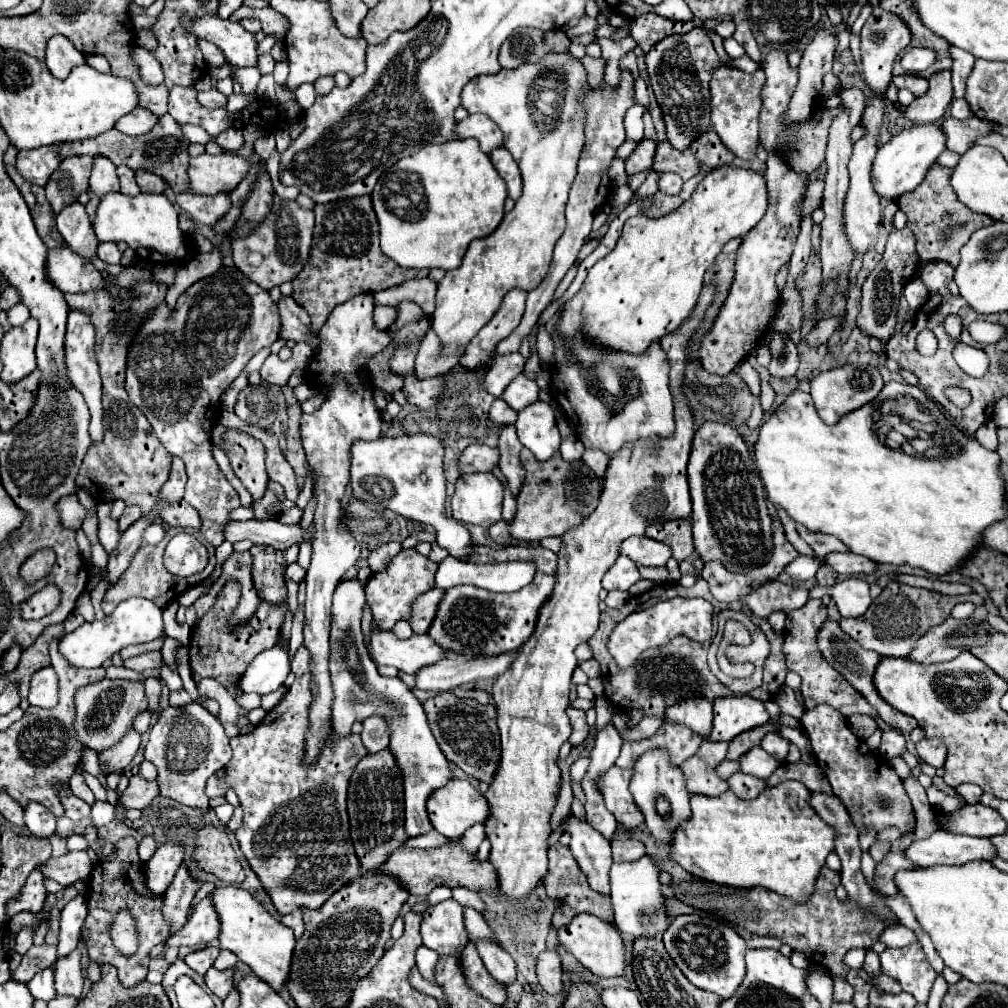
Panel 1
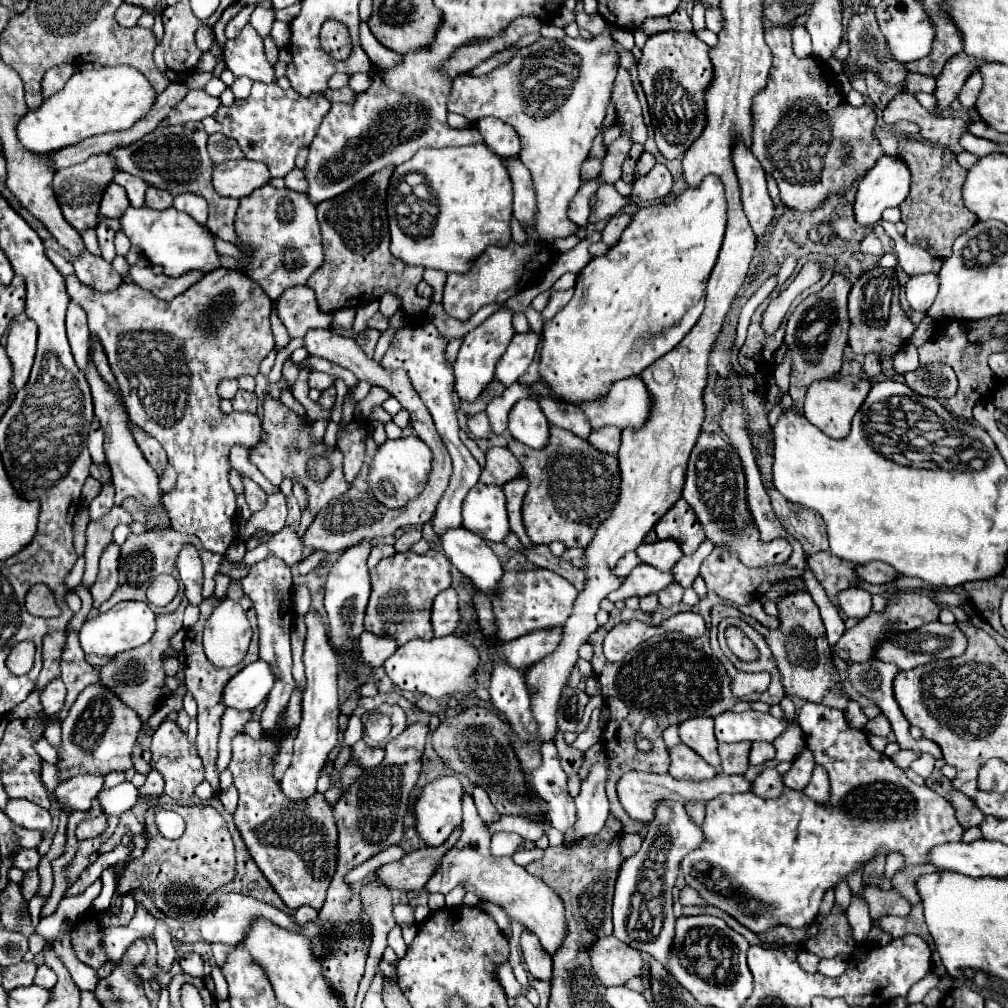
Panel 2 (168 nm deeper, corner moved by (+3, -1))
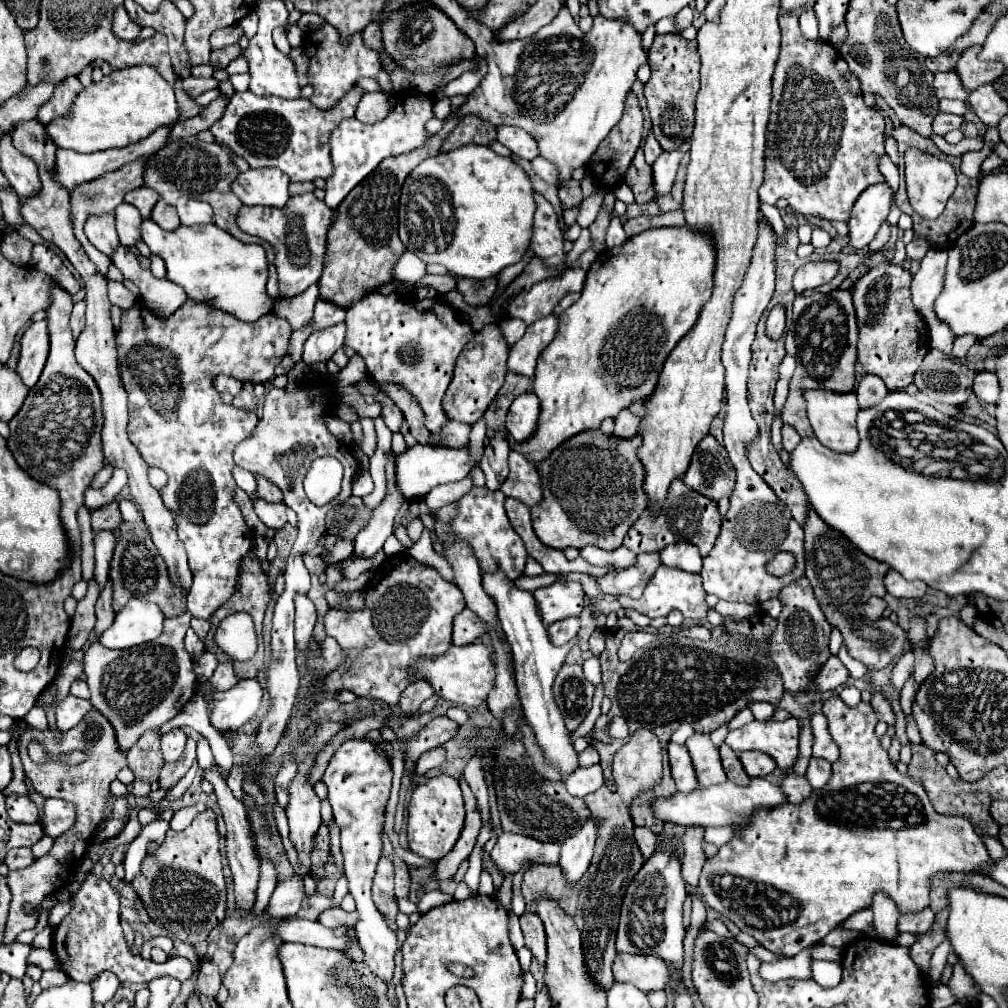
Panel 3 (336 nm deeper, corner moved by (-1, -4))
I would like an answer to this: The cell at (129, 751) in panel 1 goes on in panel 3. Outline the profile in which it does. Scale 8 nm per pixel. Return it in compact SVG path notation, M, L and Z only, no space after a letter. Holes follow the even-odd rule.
M47 798L39 822L47 836L61 836L75 824L75 806L61 798Z

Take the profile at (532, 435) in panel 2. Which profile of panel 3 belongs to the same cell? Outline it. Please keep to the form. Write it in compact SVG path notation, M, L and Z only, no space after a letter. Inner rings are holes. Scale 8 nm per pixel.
M535 394L517 396L507 414L507 432L517 442L529 440L537 430L539 412L541 412L541 402Z

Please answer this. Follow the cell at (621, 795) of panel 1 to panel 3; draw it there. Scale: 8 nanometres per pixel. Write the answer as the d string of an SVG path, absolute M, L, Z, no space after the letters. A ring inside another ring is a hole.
M753 778L749 786L737 786L733 782L723 782L717 786L697 786L693 792L675 792L673 796L657 796L651 802L651 812L659 822L665 824L697 824L697 826L731 826L731 824L745 824L753 808L759 806L775 806L783 804L785 796L781 794L777 784L771 784L763 778Z

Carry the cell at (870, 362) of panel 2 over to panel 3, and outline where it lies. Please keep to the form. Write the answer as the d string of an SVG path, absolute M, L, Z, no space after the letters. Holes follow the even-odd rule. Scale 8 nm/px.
M867 374L859 380L857 384L857 396L859 396L859 406L861 408L871 408L875 404L879 404L885 394L887 394L887 386L883 384L883 380L879 376L873 376L873 374Z

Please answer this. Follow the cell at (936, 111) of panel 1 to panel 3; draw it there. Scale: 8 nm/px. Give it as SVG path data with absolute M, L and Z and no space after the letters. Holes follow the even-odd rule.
M975 46L975 48L967 48L957 66L955 66L955 72L959 74L959 80L963 84L963 88L967 88L969 92L973 92L975 88L979 88L981 84L987 84L987 82L995 82L1003 72L1003 64L999 62L981 62L977 58L979 54L979 48L981 46Z

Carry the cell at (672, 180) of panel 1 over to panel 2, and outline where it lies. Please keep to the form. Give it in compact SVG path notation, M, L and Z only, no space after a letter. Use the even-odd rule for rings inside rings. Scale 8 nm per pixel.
M657 163L647 175L635 179L633 191L627 199L629 199L629 203L635 203L635 205L659 201L671 191L671 185L673 185L673 177L671 177L669 169L663 163Z

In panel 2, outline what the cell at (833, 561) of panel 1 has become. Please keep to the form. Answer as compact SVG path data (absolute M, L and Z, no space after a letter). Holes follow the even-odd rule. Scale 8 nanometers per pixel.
M871 561L867 565L859 565L859 575L867 583L873 583L873 585L885 585L885 583L891 583L899 577L899 573L883 561Z

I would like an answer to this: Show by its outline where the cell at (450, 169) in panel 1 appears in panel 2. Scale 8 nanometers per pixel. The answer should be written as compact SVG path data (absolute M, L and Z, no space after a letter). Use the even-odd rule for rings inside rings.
M467 145L467 147L443 147L443 149L421 149L411 161L399 165L391 177L389 197L387 197L387 215L391 229L391 253L409 263L431 269L441 269L445 273L467 273L471 263L483 253L489 245L509 245L511 241L511 177L507 177L507 167L503 159L487 145ZM417 173L421 175L421 185L411 187L409 193L401 193L401 183L405 177Z

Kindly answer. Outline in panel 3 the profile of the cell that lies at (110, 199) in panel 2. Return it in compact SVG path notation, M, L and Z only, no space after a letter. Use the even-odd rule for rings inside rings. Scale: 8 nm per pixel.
M121 202L115 210L115 224L117 224L117 234L123 246L133 246L141 234L139 234L139 224L141 224L141 214L137 208L133 208L127 202Z

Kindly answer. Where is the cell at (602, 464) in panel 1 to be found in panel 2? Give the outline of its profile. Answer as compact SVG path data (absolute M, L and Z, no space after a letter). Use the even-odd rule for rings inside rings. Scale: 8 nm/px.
M607 425L603 429L597 429L591 433L589 443L605 453L617 453L619 451L619 439L621 439L621 429L615 429L615 425Z

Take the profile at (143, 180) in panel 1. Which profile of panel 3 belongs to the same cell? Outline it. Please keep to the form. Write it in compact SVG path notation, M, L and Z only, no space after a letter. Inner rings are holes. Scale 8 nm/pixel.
M159 200L153 208L153 214L151 214L151 220L157 222L163 230L171 230L171 228L177 228L181 222L179 222L179 216L177 216L177 208L175 206L169 206L165 204L163 200Z

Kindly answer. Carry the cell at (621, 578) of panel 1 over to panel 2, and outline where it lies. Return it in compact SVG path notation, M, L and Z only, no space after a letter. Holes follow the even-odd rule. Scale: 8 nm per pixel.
M641 563L625 577L625 581L621 583L619 589L609 593L607 599L617 603L617 601L625 601L629 597L645 597L645 595L651 595L651 593L657 595L659 591L669 587L673 581L675 579L673 579L671 571L659 571L651 565Z

